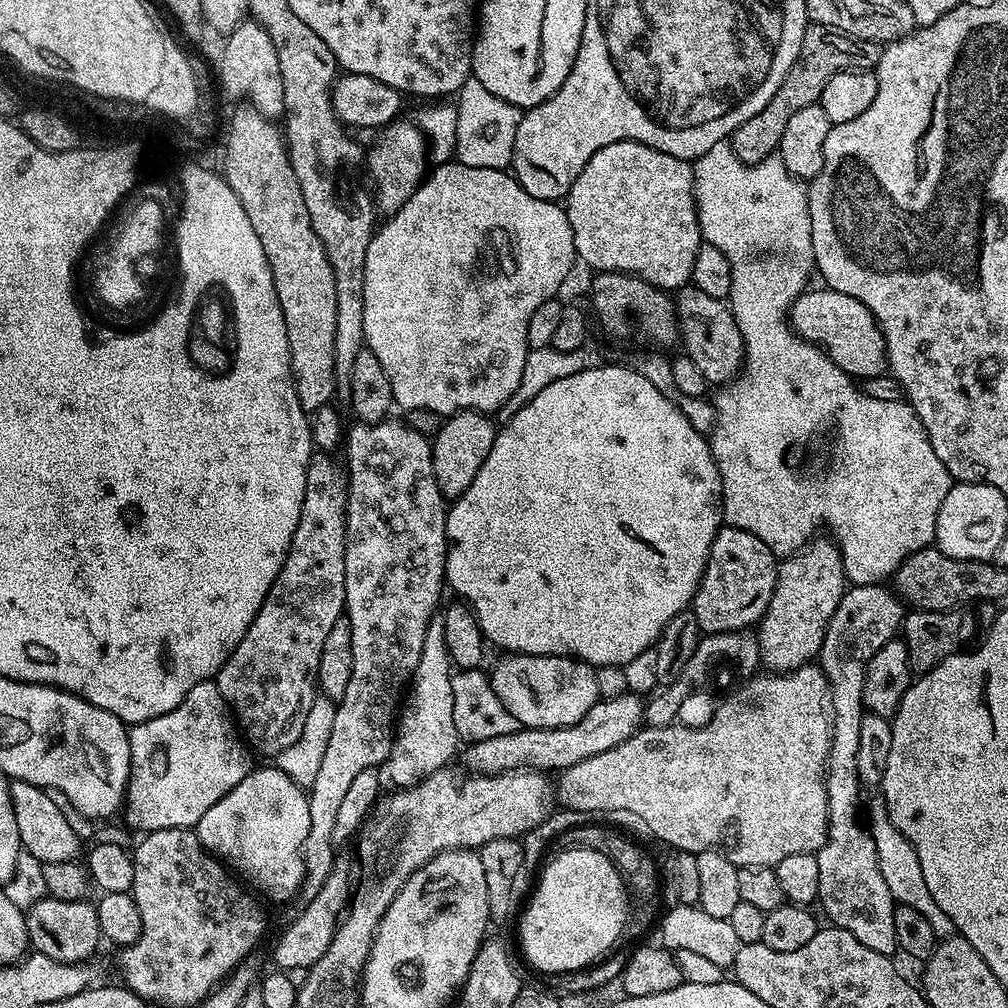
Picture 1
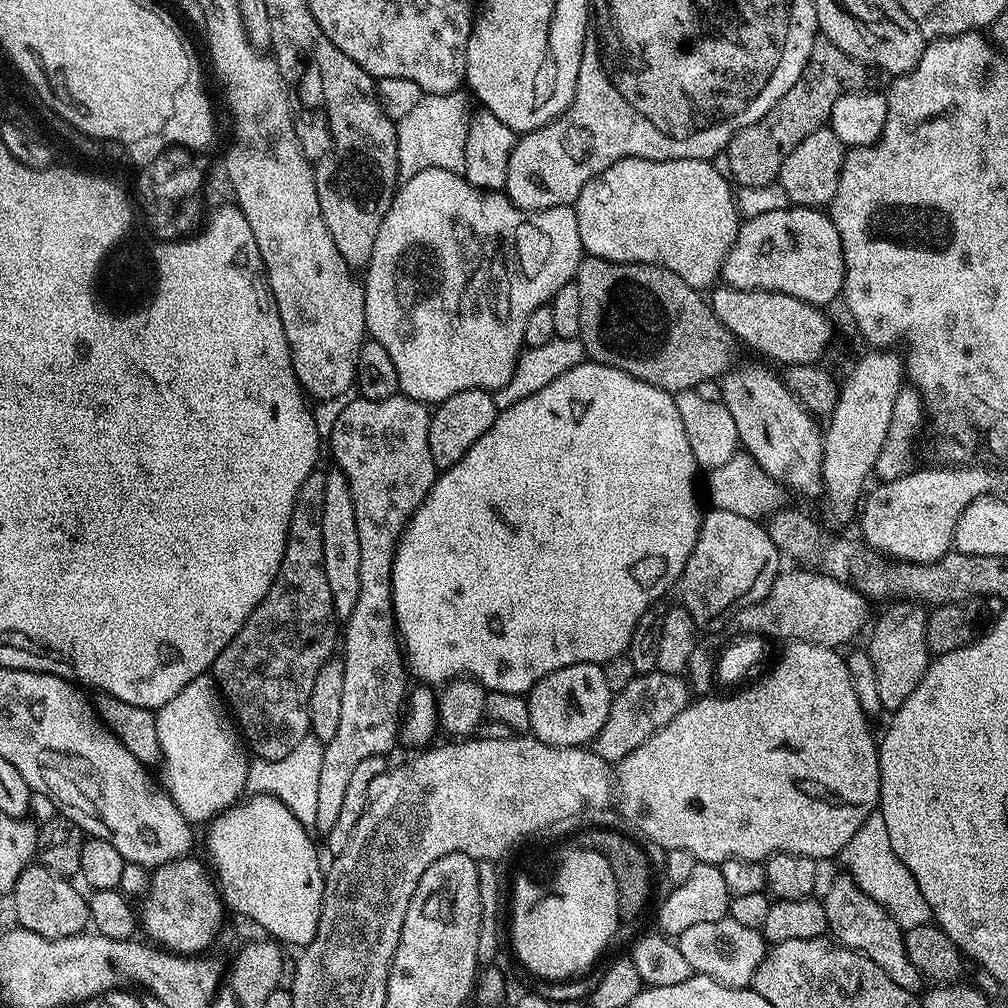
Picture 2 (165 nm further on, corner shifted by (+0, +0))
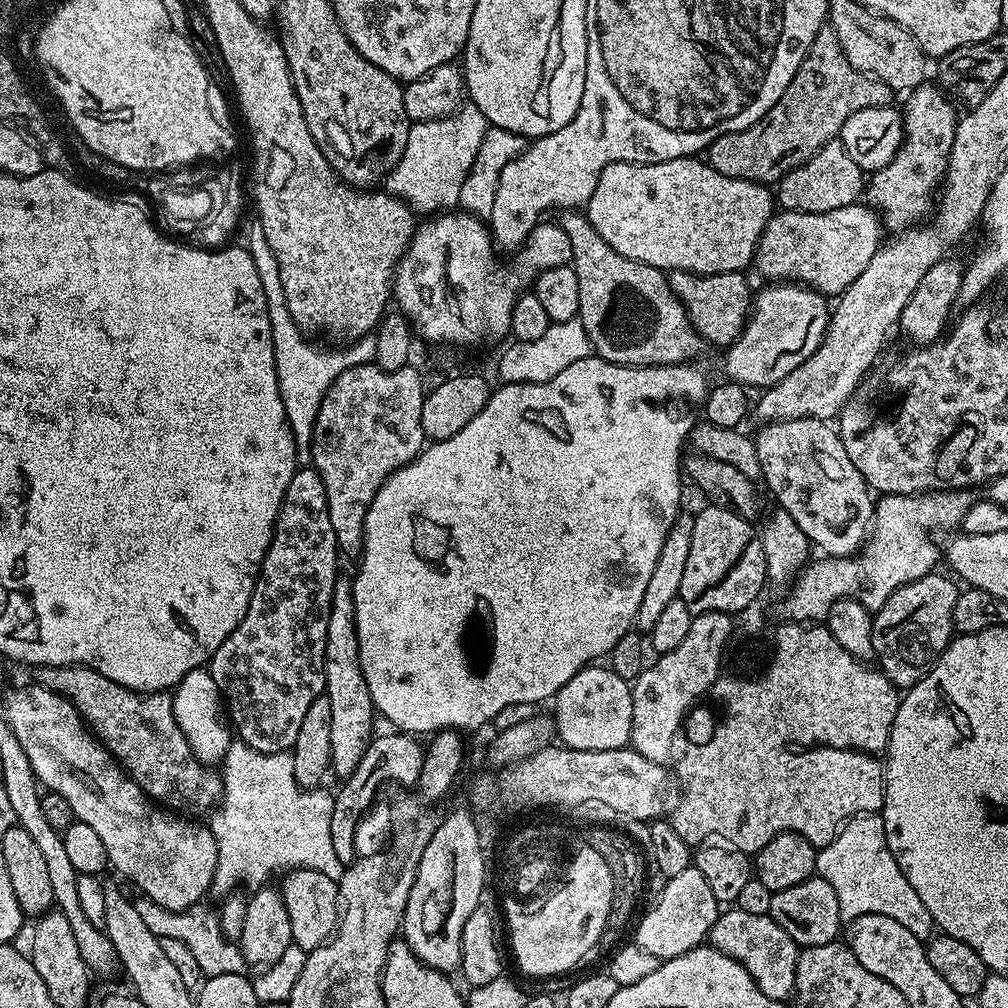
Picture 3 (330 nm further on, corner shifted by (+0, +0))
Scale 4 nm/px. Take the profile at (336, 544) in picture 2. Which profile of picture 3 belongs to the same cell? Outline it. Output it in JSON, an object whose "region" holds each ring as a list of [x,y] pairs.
{"region":[[[342,574],[336,578],[334,584],[324,655],[324,696],[330,702],[331,771],[335,775],[337,772],[337,777],[340,778],[354,774],[358,762],[362,762],[362,754],[366,754],[368,744],[374,735],[372,729],[374,709],[370,698],[370,686],[366,686],[366,674],[362,674],[360,658],[352,579]]]}

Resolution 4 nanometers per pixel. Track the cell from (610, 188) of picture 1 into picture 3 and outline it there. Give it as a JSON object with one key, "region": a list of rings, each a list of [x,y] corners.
{"region":[[[700,158],[654,164],[618,162],[602,170],[586,215],[602,242],[634,262],[662,268],[668,274],[744,272],[755,261],[762,230],[774,215],[774,192],[749,180],[726,178]]]}

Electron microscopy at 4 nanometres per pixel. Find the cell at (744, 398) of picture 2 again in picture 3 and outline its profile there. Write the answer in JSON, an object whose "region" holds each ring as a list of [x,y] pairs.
{"region":[[[814,418],[768,422],[761,428],[754,436],[760,475],[780,503],[779,511],[790,514],[809,545],[821,548],[825,557],[855,556],[872,527],[874,496],[850,462],[839,431],[829,421]]]}

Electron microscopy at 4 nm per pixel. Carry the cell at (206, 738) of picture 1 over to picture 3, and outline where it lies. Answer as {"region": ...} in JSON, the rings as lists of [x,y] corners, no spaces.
{"region":[[[207,667],[190,670],[190,674],[186,674],[186,678],[182,678],[182,682],[176,685],[171,698],[174,718],[194,755],[205,765],[219,765],[232,744],[234,732],[226,715],[226,701],[211,671]]]}

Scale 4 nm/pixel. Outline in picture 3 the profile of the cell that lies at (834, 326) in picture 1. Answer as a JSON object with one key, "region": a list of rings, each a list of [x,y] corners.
{"region":[[[692,272],[671,273],[670,283],[674,294],[688,311],[690,322],[701,340],[709,345],[727,346],[733,344],[742,334],[754,299],[753,289],[748,289],[746,277],[744,272],[727,272],[709,276],[696,276]]]}

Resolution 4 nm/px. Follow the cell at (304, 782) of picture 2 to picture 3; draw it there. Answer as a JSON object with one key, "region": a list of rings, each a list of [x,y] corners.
{"region":[[[233,739],[224,755],[220,777],[221,800],[208,821],[218,847],[218,863],[209,888],[212,898],[222,900],[241,886],[256,891],[265,887],[268,877],[278,870],[317,870],[334,881],[344,875],[346,866],[335,853],[330,831],[335,797],[323,787],[301,789],[294,778],[289,751],[258,752],[243,740]]]}

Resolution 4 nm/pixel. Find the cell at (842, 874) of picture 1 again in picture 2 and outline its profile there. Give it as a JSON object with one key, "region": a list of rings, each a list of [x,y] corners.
{"region":[[[840,874],[840,877],[825,890],[822,903],[826,910],[828,932],[839,943],[870,958],[870,962],[874,962],[878,970],[886,970],[886,974],[890,974],[890,982],[902,986],[902,990],[915,993],[921,991],[922,977],[918,966],[914,966],[914,962],[910,962],[910,954],[906,954],[905,929],[900,928],[892,915],[874,898],[870,898],[870,894],[861,890],[851,876]]]}

